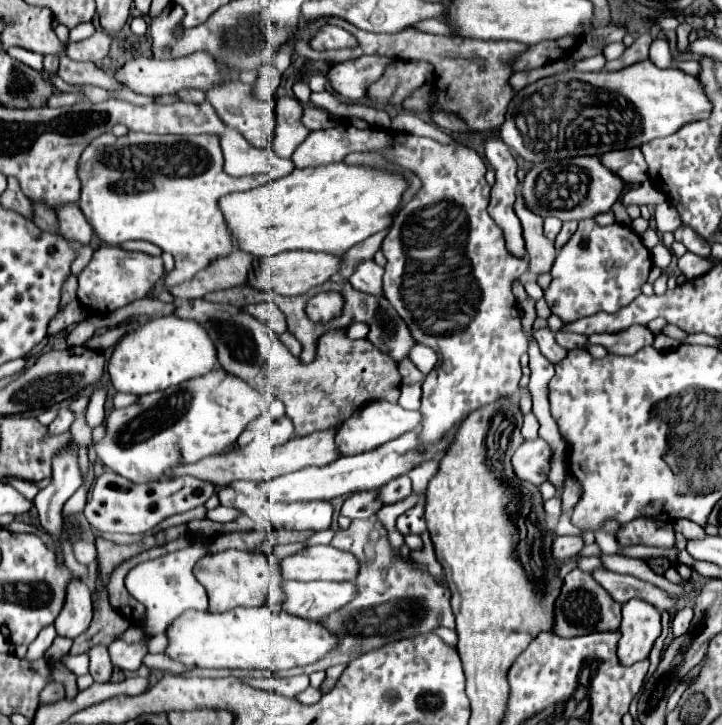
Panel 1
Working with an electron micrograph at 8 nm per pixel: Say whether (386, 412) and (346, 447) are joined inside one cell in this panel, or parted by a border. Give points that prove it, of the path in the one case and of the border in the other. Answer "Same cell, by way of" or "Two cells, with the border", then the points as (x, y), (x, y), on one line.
Same cell, by way of (363, 435)

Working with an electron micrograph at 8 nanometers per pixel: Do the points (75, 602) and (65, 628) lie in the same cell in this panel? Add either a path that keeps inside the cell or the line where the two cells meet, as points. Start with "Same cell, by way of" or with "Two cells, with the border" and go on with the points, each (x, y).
Same cell, by way of (78, 620)

